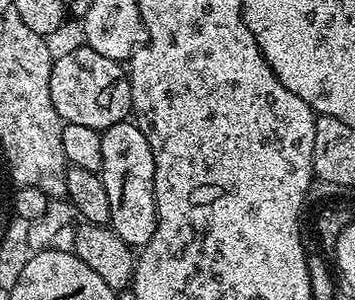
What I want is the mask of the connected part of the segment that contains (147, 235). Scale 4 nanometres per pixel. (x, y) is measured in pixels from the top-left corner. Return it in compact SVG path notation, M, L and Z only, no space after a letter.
M126 120L111 124L101 131L103 164L99 171L103 188L107 188L107 201L111 204L109 225L125 243L140 248L155 236L157 209L155 208L155 160L147 136L143 136L136 121Z

